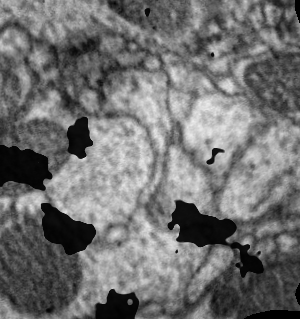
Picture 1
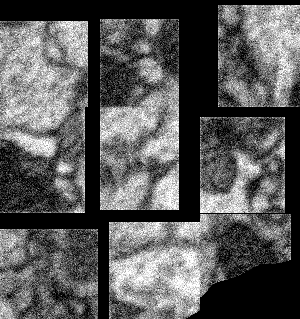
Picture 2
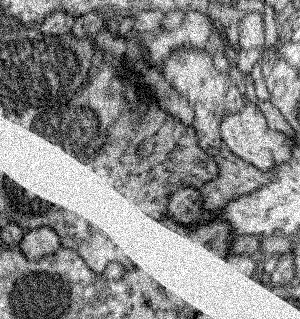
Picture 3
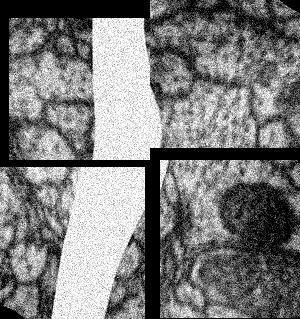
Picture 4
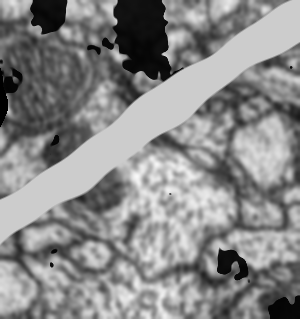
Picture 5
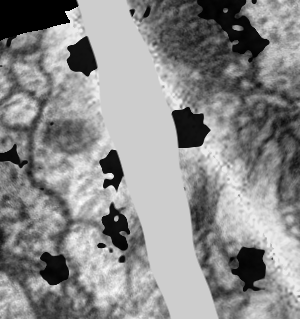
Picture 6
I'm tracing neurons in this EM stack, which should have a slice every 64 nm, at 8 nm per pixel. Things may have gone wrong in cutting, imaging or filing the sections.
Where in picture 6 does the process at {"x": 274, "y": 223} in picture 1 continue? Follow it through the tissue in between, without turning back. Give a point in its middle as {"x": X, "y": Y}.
{"x": 79, "y": 300}

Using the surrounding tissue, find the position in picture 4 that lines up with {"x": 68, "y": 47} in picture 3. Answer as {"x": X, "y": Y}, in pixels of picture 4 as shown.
{"x": 217, "y": 286}

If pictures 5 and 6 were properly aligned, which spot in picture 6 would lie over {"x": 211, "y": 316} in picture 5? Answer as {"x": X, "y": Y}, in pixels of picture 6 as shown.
{"x": 30, "y": 255}

